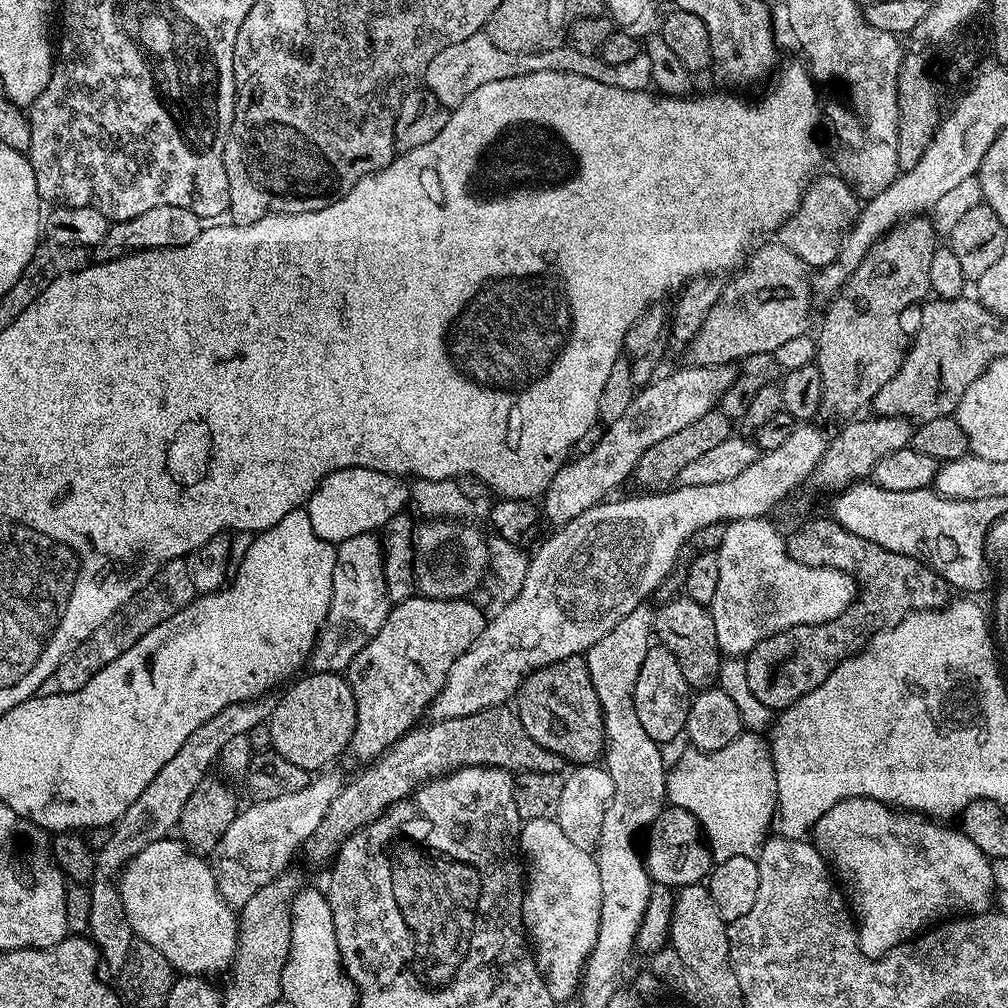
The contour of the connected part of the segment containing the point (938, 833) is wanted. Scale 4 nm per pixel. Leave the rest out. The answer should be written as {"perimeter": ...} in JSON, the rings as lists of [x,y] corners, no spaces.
{"perimeter":[[[851,796],[845,800],[840,800],[834,806],[830,806],[830,810],[826,810],[826,814],[822,814],[822,818],[818,818],[818,822],[813,826],[810,833],[810,840],[811,843],[816,845],[816,849],[818,849],[820,855],[828,861],[835,879],[842,885],[842,891],[854,917],[856,941],[862,950],[862,954],[874,957],[884,956],[892,951],[893,948],[899,948],[901,944],[909,943],[913,937],[923,933],[925,929],[935,925],[937,922],[944,922],[949,918],[959,917],[961,914],[979,914],[989,911],[993,907],[992,892],[994,893],[994,885],[992,882],[992,865],[989,857],[985,856],[983,850],[959,827],[947,828],[944,824],[947,823],[937,822],[935,819],[929,818],[919,812],[909,812],[907,810],[893,808],[865,796]]]}

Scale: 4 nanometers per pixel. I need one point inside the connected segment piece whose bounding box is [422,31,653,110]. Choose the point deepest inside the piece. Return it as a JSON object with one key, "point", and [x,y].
{"point":[454,73]}

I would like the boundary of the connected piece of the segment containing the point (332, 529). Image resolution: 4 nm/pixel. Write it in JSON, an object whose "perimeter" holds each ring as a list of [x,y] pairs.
{"perimeter":[[[343,468],[324,477],[308,499],[306,511],[310,526],[314,526],[314,534],[335,546],[346,538],[354,538],[354,534],[383,529],[395,515],[405,511],[409,504],[409,485],[401,477],[378,470]]]}

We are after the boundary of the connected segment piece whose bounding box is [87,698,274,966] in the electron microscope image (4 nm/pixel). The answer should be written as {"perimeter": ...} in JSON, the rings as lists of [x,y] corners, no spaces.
{"perimeter":[[[268,698],[248,700],[214,714],[210,722],[202,722],[202,726],[198,726],[198,730],[194,730],[194,734],[182,742],[182,750],[178,750],[178,754],[174,754],[174,758],[170,758],[170,762],[166,762],[158,774],[154,774],[150,786],[146,786],[146,790],[142,790],[142,794],[130,802],[130,810],[126,810],[126,814],[122,814],[122,818],[111,829],[112,837],[101,846],[100,852],[98,850],[95,853],[95,875],[90,881],[92,901],[87,935],[100,951],[100,959],[105,965],[123,964],[134,939],[132,927],[124,916],[117,877],[128,861],[143,848],[173,835],[182,818],[182,806],[186,806],[190,794],[194,794],[194,790],[198,790],[200,783],[209,775],[208,767],[217,763],[222,746],[226,746],[230,738],[247,736],[250,730],[254,730],[254,726],[265,723],[272,715],[273,707],[273,701]]]}

